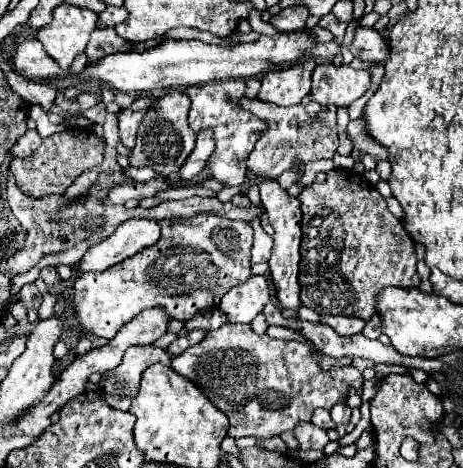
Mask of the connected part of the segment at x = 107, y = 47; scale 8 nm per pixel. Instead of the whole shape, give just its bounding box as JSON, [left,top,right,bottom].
[86,29,134,61]

